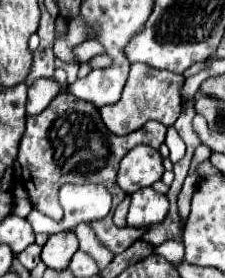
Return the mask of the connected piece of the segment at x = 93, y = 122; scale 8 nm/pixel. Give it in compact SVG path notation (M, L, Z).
M70 92L58 94L44 112L38 116L28 116L26 132L18 152L18 164L22 168L22 178L30 200L38 212L54 220L62 220L62 208L58 206L58 188L62 184L104 184L112 194L112 210L124 200L122 188L116 184L116 172L120 160L138 144L148 144L160 148L166 138L166 126L158 122L146 122L140 130L126 136L114 136L102 124L98 108L88 102L74 98Z

